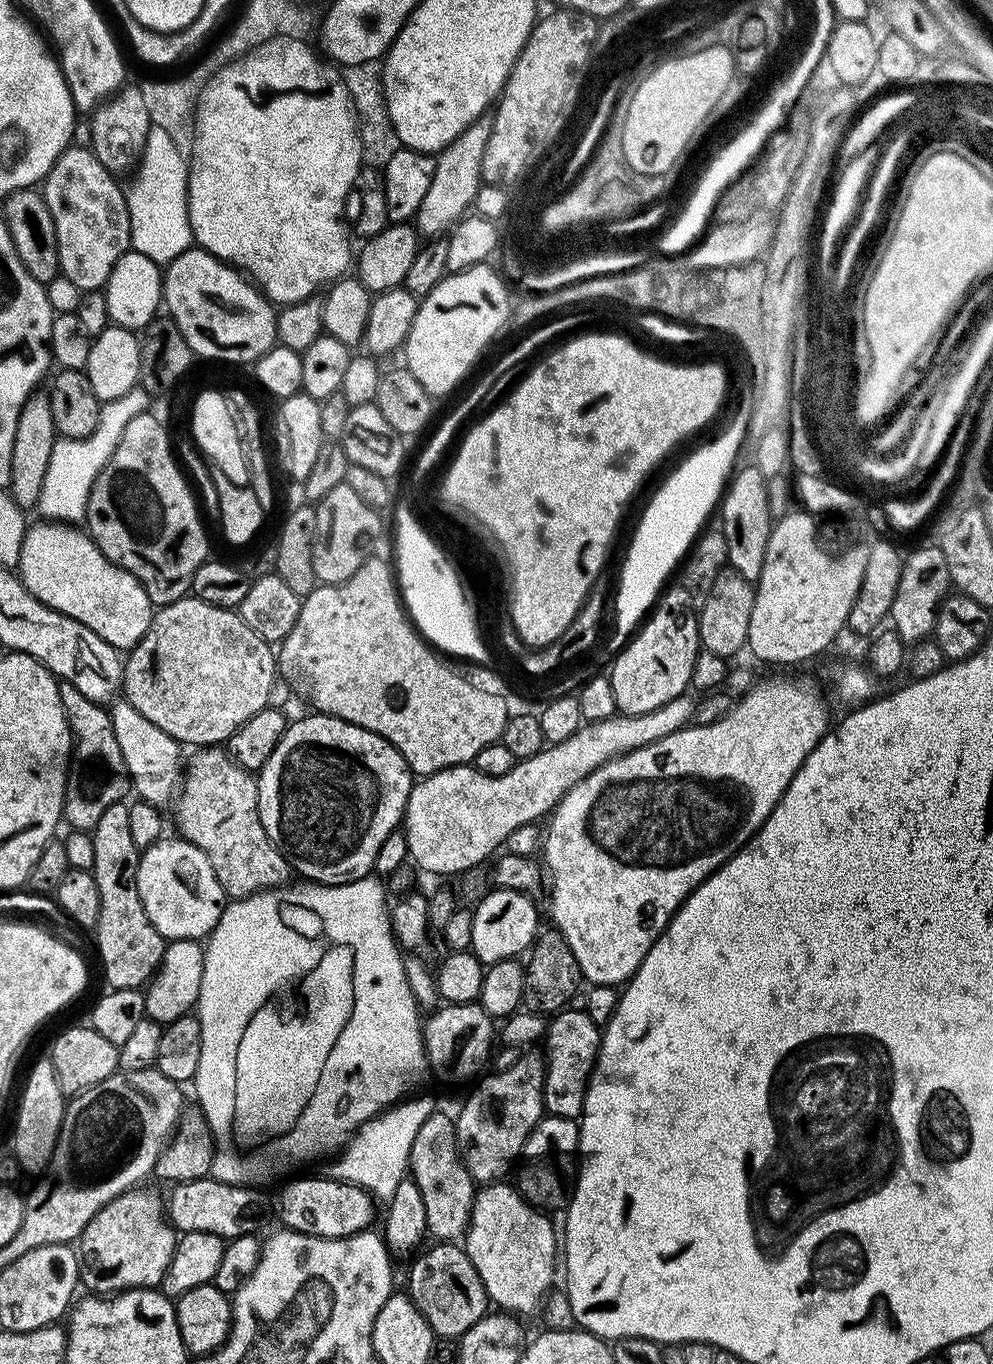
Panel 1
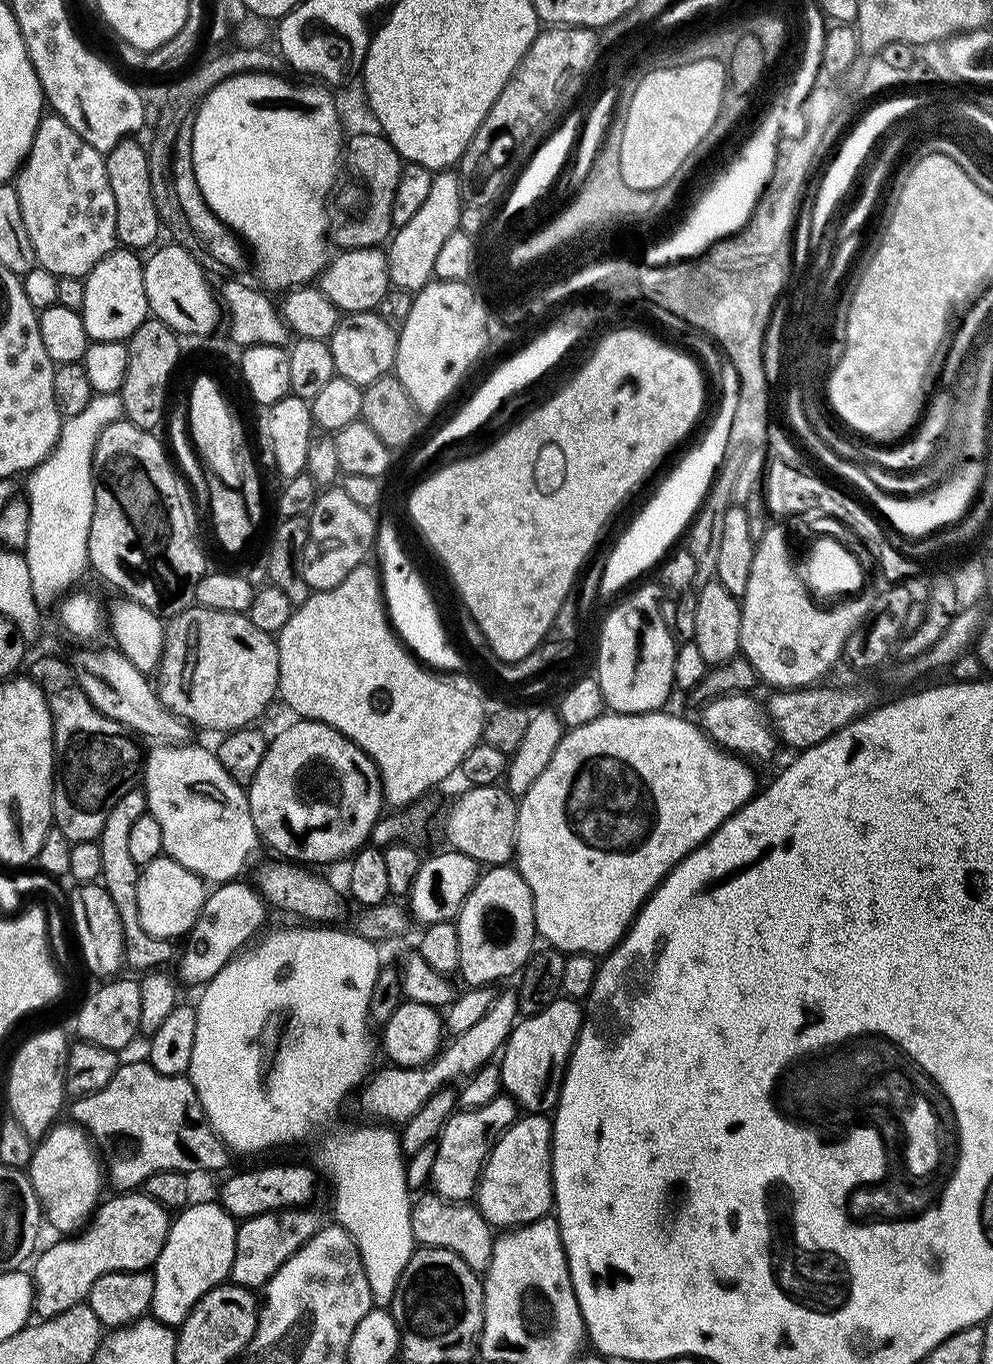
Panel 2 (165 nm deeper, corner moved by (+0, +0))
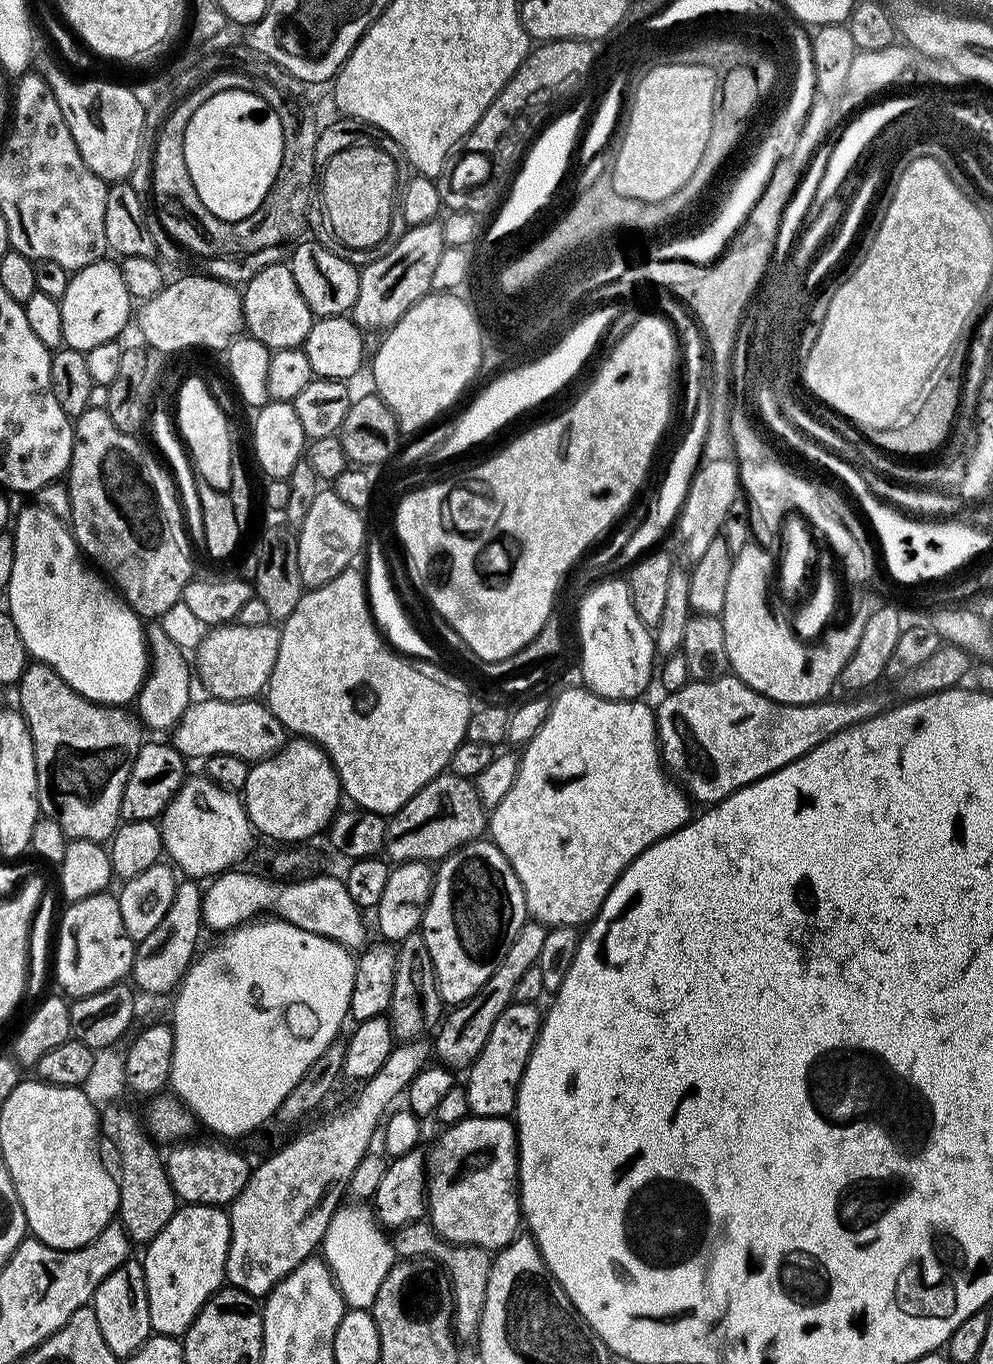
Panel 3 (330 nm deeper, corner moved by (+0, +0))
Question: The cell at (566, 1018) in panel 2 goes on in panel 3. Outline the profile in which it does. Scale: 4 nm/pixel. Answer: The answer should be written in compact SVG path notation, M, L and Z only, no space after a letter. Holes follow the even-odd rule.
M513 1002L508 1005L507 1010L504 1011L499 1018L494 1022L494 1026L490 1030L488 1035L488 1041L484 1043L484 1049L480 1051L480 1055L477 1056L475 1062L467 1069L466 1075L468 1075L468 1112L474 1116L502 1116L507 1117L509 1113L516 1107L516 1086L520 1082L520 1075L524 1072L524 1067L528 1061L528 1055L532 1053L532 1047L536 1045L536 1036L540 1032L540 1026L542 1023L541 1009L536 1009L537 1005L532 1002Z

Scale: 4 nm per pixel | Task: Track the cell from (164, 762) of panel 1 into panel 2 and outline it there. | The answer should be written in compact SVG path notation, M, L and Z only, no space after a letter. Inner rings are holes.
M193 742L170 744L157 743L152 749L147 749L142 760L142 791L148 803L147 815L158 822L162 830L163 855L186 866L195 876L205 882L219 886L225 882L235 881L244 872L244 867L256 856L256 851L262 848L258 830L254 826L254 818L250 818L250 802L245 785L238 783L222 766L210 747L199 748Z

